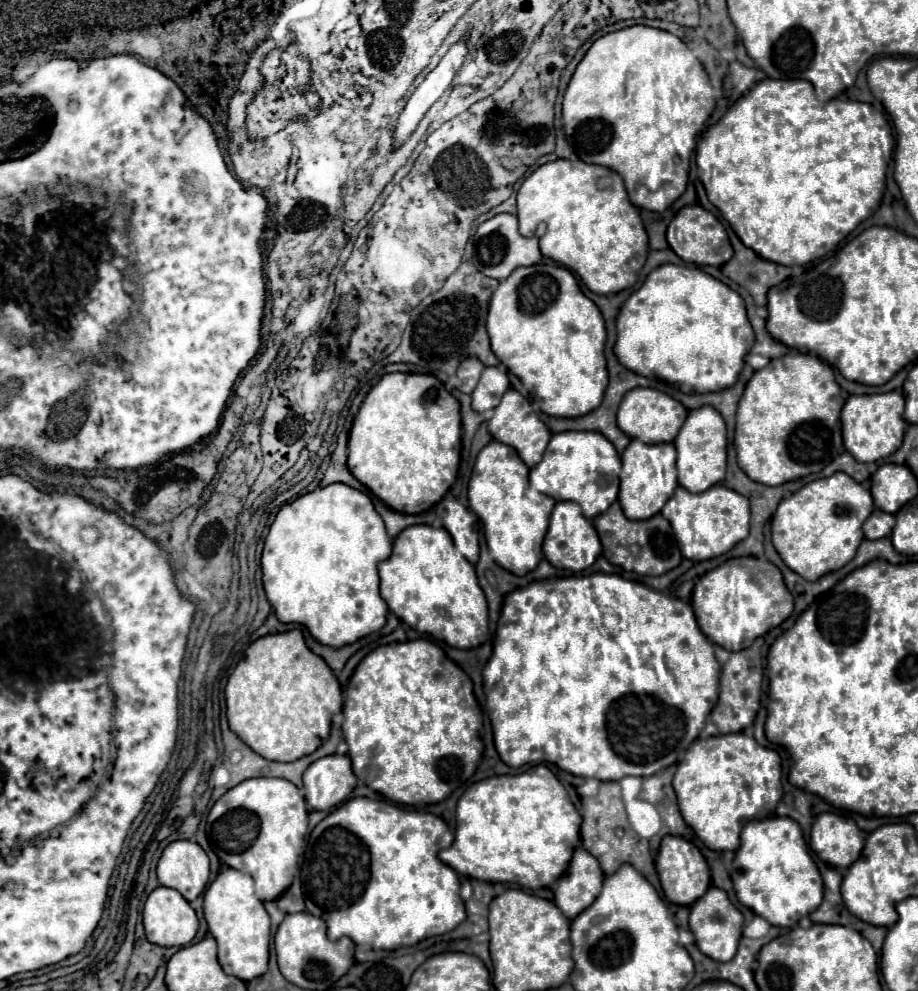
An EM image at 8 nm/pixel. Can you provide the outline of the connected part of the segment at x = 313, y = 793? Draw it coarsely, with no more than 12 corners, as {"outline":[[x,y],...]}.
{"outline":[[348,756],[304,772],[310,810],[330,810],[356,788]]}

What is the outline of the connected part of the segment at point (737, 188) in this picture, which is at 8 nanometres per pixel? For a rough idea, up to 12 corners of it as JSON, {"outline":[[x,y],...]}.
{"outline":[[764,78],[696,148],[708,200],[782,266],[880,206],[872,104]]}

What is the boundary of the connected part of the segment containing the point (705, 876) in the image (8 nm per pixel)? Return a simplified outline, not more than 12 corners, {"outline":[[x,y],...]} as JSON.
{"outline":[[664,836],[656,870],[664,896],[690,906],[710,886],[692,842]]}

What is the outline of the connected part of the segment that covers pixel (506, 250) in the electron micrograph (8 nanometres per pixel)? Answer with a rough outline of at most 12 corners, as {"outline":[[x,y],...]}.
{"outline":[[496,214],[474,234],[474,266],[504,280],[542,260],[538,240]]}

